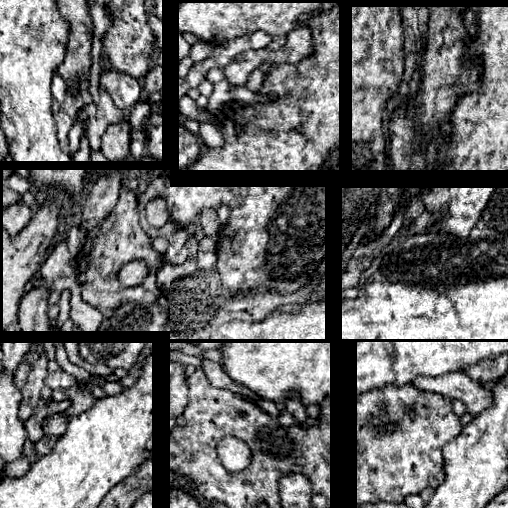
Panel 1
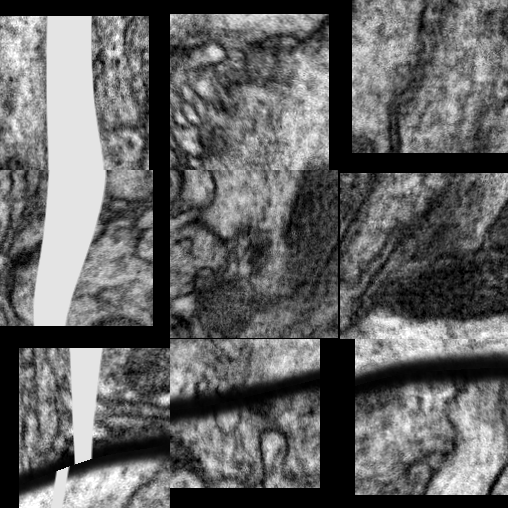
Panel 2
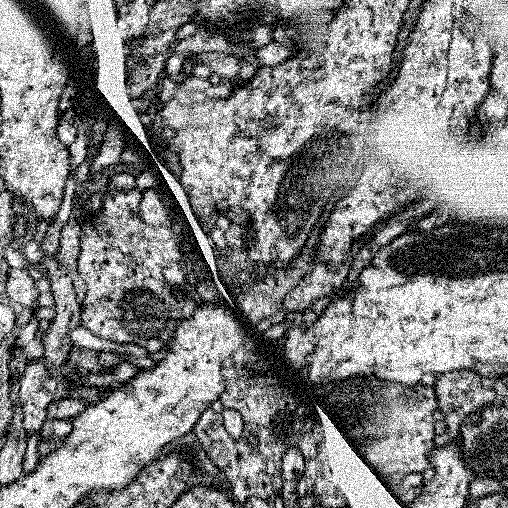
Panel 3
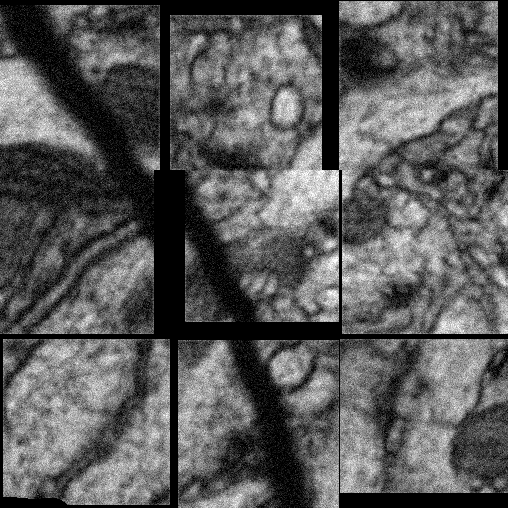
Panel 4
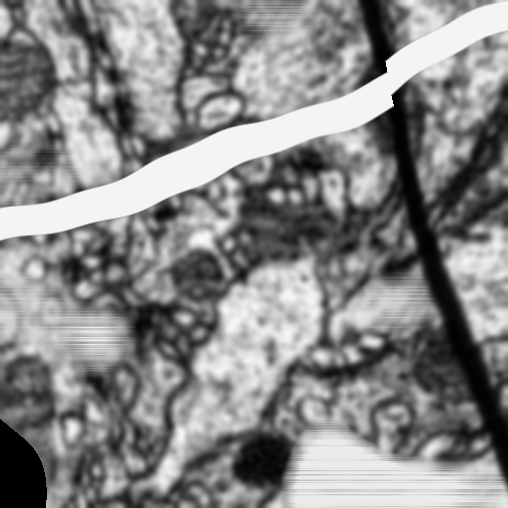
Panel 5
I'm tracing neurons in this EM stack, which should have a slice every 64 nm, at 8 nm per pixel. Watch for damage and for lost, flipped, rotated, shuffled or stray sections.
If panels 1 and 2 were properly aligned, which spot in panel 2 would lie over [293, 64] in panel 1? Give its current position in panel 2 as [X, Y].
[262, 90]

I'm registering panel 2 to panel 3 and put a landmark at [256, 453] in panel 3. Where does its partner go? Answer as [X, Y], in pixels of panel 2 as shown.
[229, 428]

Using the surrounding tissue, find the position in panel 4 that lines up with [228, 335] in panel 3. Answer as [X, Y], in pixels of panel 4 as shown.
[295, 178]

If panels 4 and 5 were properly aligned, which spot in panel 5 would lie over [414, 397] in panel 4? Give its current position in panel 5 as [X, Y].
[105, 98]

